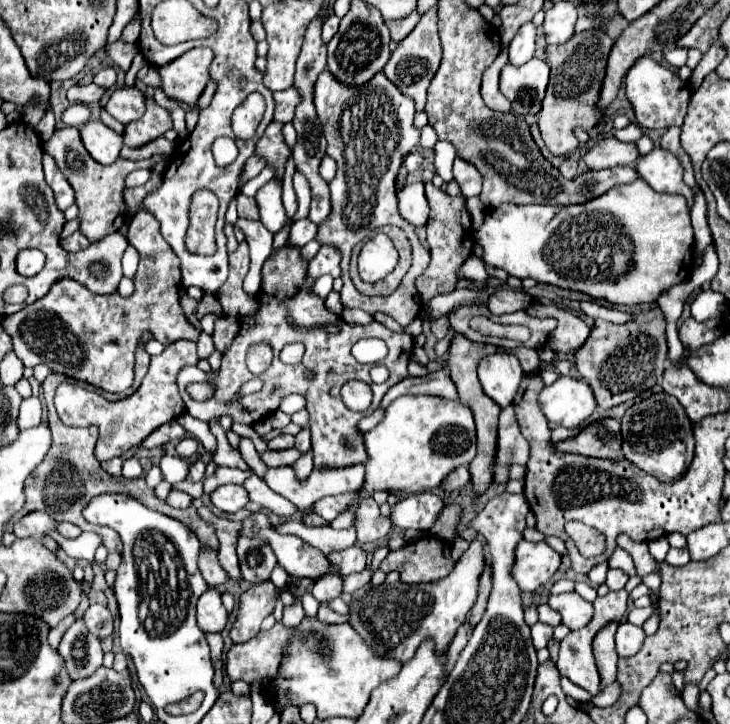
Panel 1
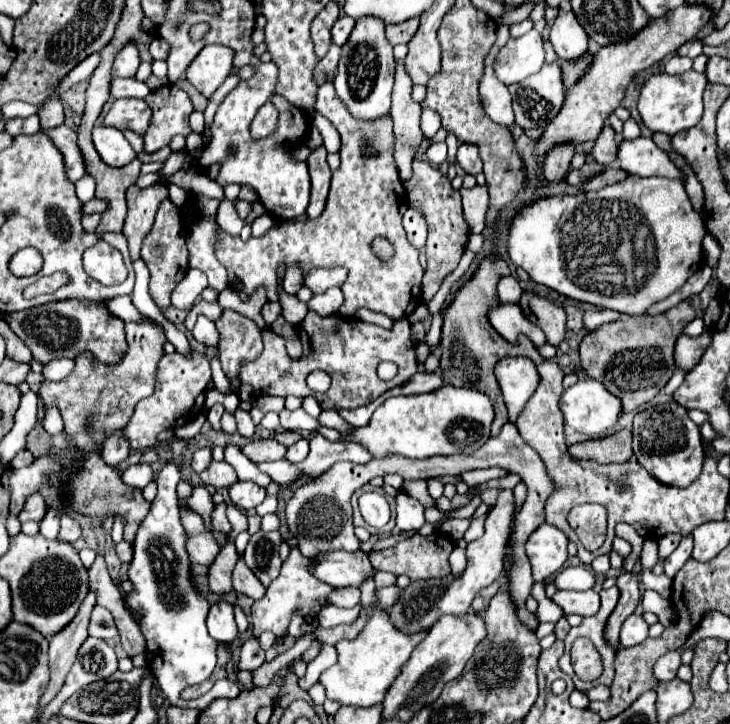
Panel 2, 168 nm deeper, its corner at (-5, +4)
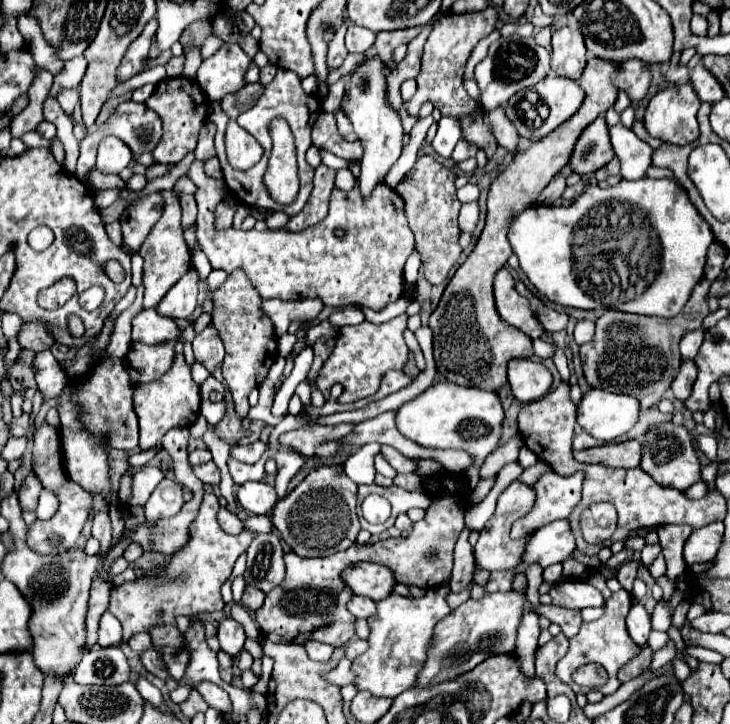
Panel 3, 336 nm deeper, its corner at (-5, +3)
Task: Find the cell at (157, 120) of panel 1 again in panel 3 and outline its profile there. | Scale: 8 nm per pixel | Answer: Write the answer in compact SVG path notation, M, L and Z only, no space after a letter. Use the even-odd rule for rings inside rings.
M175 77L175 79L161 81L155 87L153 95L145 101L145 105L149 109L153 109L163 121L163 135L161 135L157 147L153 149L153 159L157 163L165 163L165 165L179 163L185 157L185 153L195 149L199 129L207 119L209 101L207 101L205 93L201 91L201 87L195 81L191 81L187 77Z

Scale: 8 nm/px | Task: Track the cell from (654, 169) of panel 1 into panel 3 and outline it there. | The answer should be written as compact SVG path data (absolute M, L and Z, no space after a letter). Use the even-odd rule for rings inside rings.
M621 123L609 127L609 135L611 135L615 155L619 157L621 163L621 177L633 181L645 177L647 169L651 167L653 149Z

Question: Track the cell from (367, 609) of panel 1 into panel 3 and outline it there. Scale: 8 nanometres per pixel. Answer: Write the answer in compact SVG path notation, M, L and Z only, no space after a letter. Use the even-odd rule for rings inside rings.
M513 481L497 499L497 509L493 513L493 517L485 523L483 531L481 531L481 537L477 541L477 545L473 547L473 553L475 553L475 571L503 571L503 569L511 569L515 567L519 561L521 561L521 555L523 555L523 549L525 549L525 543L527 539L511 539L509 533L511 533L511 525L529 513L529 507L533 507L535 503L535 491L533 487L529 485L523 485L519 481Z

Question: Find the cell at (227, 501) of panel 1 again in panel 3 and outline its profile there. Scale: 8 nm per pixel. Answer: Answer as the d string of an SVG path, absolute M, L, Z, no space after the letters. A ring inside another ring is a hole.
M263 481L243 483L237 491L239 505L249 513L267 513L275 507L277 495L275 489Z

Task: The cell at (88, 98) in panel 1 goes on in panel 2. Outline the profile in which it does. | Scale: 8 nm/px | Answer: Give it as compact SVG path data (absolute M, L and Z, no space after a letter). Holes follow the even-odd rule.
M115 78L113 80L113 98L145 98L149 94L149 88L145 82L139 82L135 78Z

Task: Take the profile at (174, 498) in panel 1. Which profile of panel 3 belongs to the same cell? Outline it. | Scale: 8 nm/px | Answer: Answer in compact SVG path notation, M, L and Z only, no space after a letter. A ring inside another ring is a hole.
M205 493L197 519L191 523L191 539L183 551L173 555L171 563L165 569L159 569L157 575L135 579L113 587L109 611L123 625L123 641L133 633L147 631L159 623L175 623L175 615L195 615L199 611L221 611L221 585L231 577L233 565L241 553L249 549L249 543L257 535L255 531L245 529L239 535L229 535L217 523L219 501L215 493Z

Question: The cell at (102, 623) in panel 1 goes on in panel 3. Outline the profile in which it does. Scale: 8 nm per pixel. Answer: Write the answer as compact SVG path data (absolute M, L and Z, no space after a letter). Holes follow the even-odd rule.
M109 611L101 617L99 623L99 645L101 647L111 647L111 645L121 645L123 633L121 633L121 623L117 617L113 617Z

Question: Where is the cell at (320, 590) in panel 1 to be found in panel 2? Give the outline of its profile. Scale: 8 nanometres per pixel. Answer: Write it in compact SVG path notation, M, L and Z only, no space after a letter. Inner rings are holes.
M341 588L341 590L333 590L333 602L339 608L353 608L359 604L359 588Z

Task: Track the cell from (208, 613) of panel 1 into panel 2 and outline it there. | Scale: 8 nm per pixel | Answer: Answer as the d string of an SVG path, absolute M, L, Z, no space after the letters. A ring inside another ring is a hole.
M223 600L213 604L207 616L207 628L217 642L225 642L225 644L233 642L239 634L235 618L233 618L233 606Z

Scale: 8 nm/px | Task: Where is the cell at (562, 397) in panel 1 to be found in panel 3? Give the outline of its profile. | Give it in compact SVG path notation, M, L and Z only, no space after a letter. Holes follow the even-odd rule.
M605 389L587 391L577 403L579 427L603 443L627 433L637 423L639 401Z

